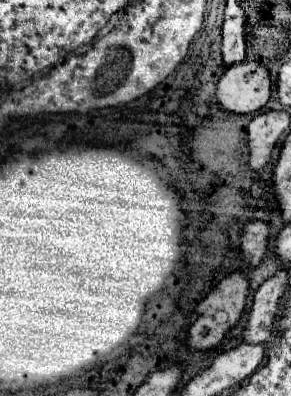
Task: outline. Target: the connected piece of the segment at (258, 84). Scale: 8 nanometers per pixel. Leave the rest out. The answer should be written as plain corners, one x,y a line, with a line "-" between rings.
242,62
228,68
216,86
216,98
224,112
252,114
270,98
270,76
256,62

